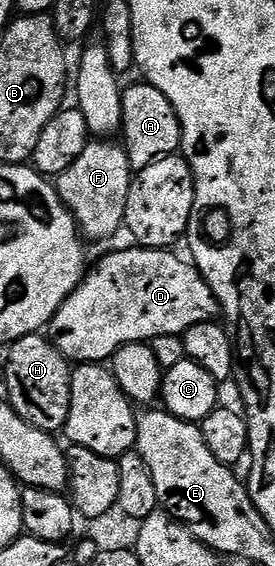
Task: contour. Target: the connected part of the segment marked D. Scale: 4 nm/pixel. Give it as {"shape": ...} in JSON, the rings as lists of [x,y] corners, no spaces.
{"shape":[[[118,249],[98,262],[64,299],[48,326],[48,336],[71,363],[106,363],[114,352],[125,345],[151,343],[157,336],[176,336],[187,333],[205,321],[213,321],[220,310],[212,287],[200,276],[185,256],[177,257],[170,249]]]}

